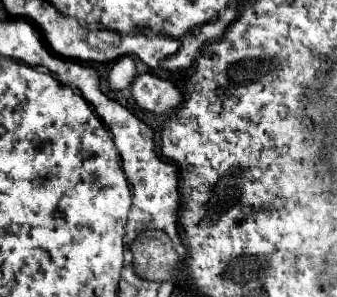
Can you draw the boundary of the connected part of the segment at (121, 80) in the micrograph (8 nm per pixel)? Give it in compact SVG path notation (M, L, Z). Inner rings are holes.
M124 55L118 61L114 61L114 65L112 65L110 73L108 73L108 85L110 85L112 91L120 91L120 89L130 87L134 77L136 77L134 61L132 61L132 57Z

